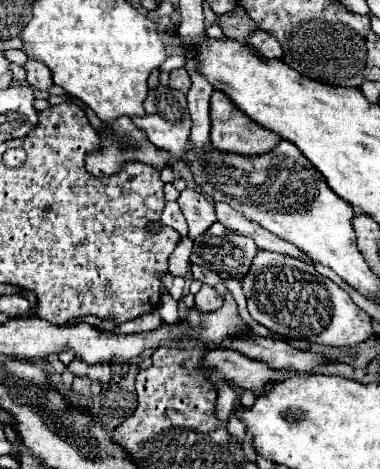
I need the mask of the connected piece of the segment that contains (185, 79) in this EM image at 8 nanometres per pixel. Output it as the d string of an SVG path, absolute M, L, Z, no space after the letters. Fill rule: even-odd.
M185 67L181 69L175 69L169 73L169 87L175 89L175 91L181 91L181 93L189 93L191 89L191 79L189 79L189 73Z

